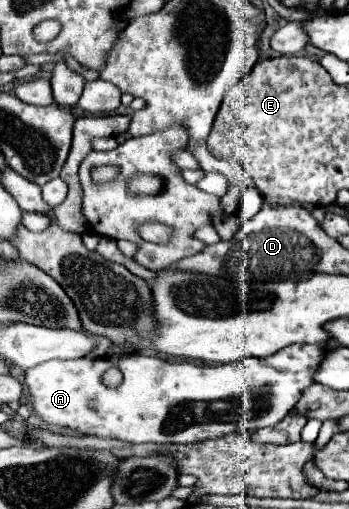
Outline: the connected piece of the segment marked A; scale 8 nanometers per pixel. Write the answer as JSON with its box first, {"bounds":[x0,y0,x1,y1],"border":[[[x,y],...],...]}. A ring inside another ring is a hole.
{"bounds":[24,344,330,444],"border":[[[294,344],[276,352],[268,358],[246,358],[234,364],[222,366],[196,366],[192,362],[168,362],[158,356],[144,356],[144,354],[130,354],[116,358],[76,358],[76,360],[48,360],[44,364],[34,366],[24,376],[24,388],[30,398],[30,406],[34,414],[52,426],[62,426],[70,430],[78,430],[86,436],[100,436],[100,438],[116,438],[132,444],[152,442],[152,444],[194,444],[210,438],[220,438],[232,432],[254,432],[266,426],[274,426],[284,420],[298,400],[302,398],[304,390],[314,384],[314,374],[326,354],[330,352],[328,346],[322,344]],[[120,364],[120,372],[124,380],[116,388],[108,388],[100,382],[102,374],[112,366]],[[94,394],[94,412],[88,412],[88,398]]]}

